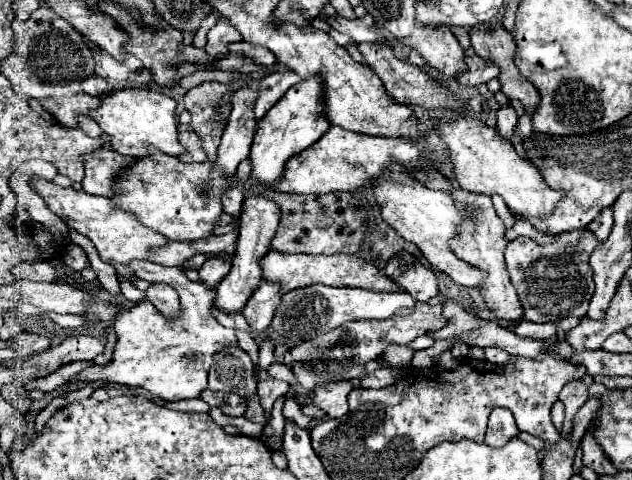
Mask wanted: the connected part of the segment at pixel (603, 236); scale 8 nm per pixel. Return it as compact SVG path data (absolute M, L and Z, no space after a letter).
M607 206L601 210L601 214L587 226L587 230L591 230L599 242L605 242L611 234L611 228L613 228L613 208Z

